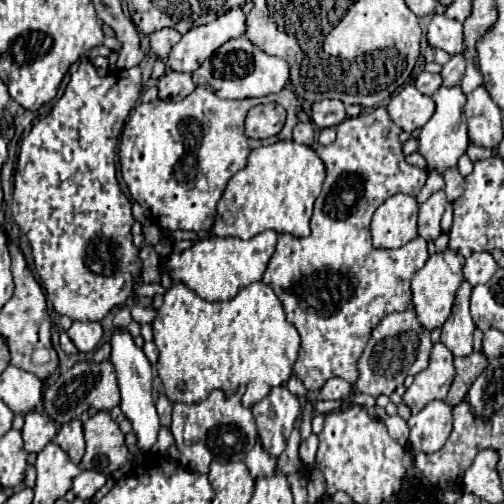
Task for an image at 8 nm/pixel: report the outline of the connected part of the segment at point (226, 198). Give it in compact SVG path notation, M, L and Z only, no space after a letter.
M279 140L271 146L251 150L249 162L227 184L223 198L217 204L217 218L211 228L213 236L251 238L265 230L289 232L293 236L309 236L313 202L319 196L325 180L323 160L311 146Z

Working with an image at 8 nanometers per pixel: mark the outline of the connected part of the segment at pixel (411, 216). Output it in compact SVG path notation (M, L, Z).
M395 194L385 200L371 222L373 246L377 248L401 248L419 236L417 232L417 210L415 196Z

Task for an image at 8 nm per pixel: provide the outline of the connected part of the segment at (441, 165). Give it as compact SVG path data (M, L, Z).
M455 84L451 88L441 86L433 94L433 100L437 104L437 110L431 116L431 120L421 128L421 134L419 134L419 152L425 156L429 170L437 170L437 172L443 174L447 168L451 168L451 166L457 164L459 156L465 154L465 150L469 146L467 124L463 120L463 106L465 106L467 98L465 98L461 86Z

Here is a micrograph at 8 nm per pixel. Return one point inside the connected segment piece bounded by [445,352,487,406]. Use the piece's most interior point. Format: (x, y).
(468, 368)

